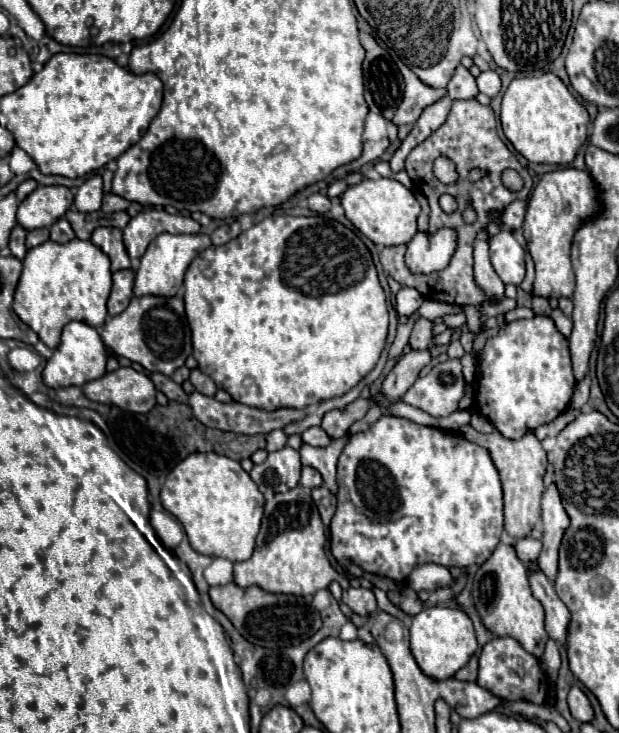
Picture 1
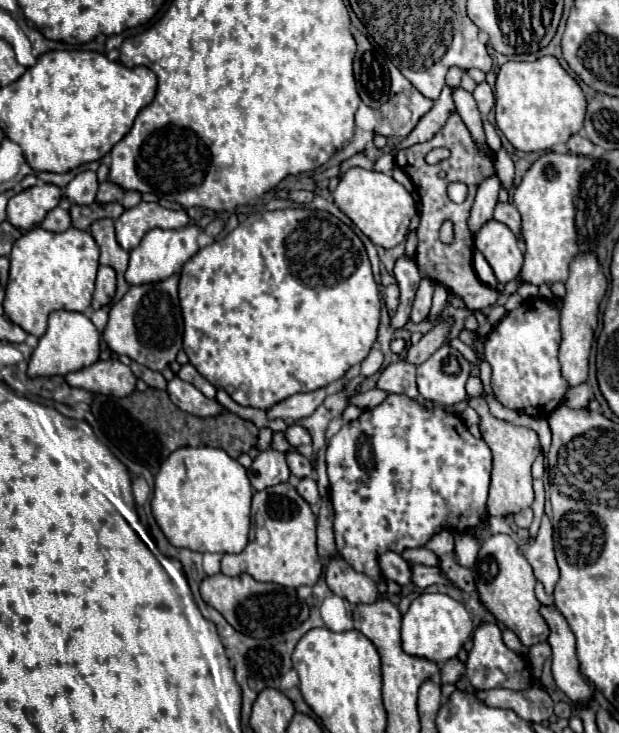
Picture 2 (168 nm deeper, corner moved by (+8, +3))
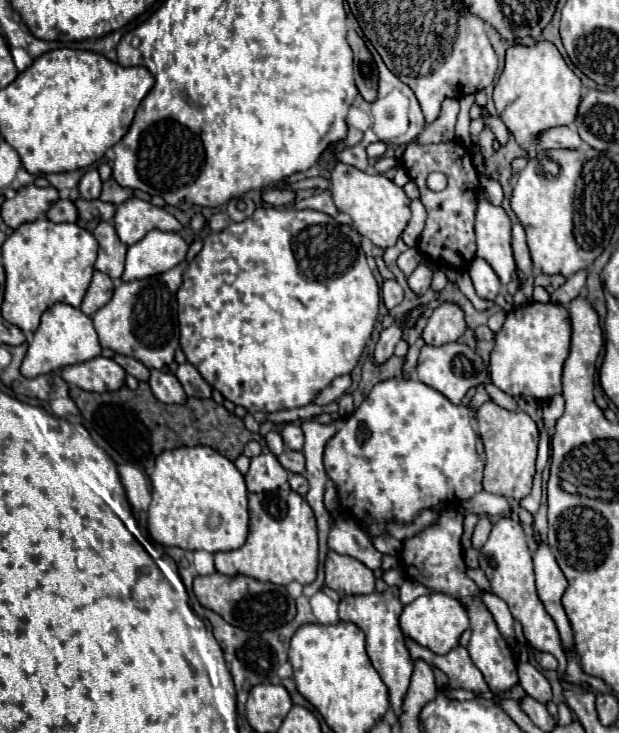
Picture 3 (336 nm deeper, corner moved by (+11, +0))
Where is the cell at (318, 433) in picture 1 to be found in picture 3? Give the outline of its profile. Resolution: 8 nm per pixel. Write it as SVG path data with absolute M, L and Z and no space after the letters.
M287 423L281 431L281 437L283 437L283 443L287 449L293 449L293 451L301 451L303 449L303 431L299 425L293 425L293 423Z

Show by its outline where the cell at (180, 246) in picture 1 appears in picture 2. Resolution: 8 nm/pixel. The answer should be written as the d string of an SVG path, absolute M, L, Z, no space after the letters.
M190 224L188 228L180 228L180 230L162 230L162 228L150 230L144 236L144 240L130 252L130 266L126 270L126 282L128 284L152 284L152 282L162 282L178 274L180 268L186 264L186 260L198 252L200 234L202 230L198 224Z

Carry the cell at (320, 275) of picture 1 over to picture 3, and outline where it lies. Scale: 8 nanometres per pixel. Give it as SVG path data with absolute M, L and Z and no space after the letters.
M259 207L255 213L239 223L231 223L227 229L219 233L207 233L203 239L203 249L197 253L197 257L189 263L189 267L183 273L183 285L177 291L179 301L179 327L181 327L181 347L187 355L187 361L193 363L203 379L225 399L229 399L235 405L245 407L249 413L263 411L263 413L275 413L283 409L303 407L315 401L319 391L323 391L335 377L347 375L353 371L353 367L359 363L363 349L373 333L377 315L379 315L379 287L377 281L367 265L365 253L359 243L359 235L343 225L339 225L331 215L315 209L273 209L273 207Z

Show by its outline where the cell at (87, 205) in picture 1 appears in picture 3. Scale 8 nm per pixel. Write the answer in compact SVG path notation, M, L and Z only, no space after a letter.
M89 169L79 181L79 195L83 199L97 199L101 193L101 179L97 169Z

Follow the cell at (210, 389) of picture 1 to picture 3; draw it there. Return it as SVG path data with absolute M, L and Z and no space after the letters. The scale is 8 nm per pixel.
M191 363L179 365L179 369L175 371L175 377L179 379L181 387L189 397L199 397L199 399L211 397L211 385L201 377L201 373Z

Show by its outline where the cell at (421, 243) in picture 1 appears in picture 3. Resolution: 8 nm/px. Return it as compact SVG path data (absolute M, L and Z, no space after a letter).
M393 323L391 327L381 331L381 337L379 337L375 351L373 351L373 363L375 365L383 365L385 361L389 361L393 357L393 349L395 349L397 341L401 339L401 335L403 335L403 331L397 323Z

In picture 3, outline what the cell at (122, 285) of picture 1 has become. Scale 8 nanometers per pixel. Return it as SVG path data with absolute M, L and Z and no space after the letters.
M95 271L93 273L93 279L91 279L91 285L83 297L83 303L81 303L81 311L89 317L95 315L97 309L101 309L105 303L109 303L111 295L113 295L113 281L109 279L109 275L101 273L101 271Z

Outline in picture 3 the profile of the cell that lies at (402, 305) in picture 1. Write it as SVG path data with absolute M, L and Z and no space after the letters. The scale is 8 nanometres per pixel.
M395 279L383 281L383 285L381 285L381 297L383 297L385 307L393 309L395 305L399 305L403 301L403 289L399 287L399 283Z

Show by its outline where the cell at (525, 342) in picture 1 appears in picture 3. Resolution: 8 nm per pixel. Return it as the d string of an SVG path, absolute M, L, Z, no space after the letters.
M527 303L511 313L503 329L495 335L489 371L491 381L507 395L531 395L545 403L561 393L561 373L571 351L571 323L569 311L557 303Z

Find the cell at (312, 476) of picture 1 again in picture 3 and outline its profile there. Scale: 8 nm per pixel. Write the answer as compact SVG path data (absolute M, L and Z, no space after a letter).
M285 449L281 455L277 455L277 459L291 473L303 473L305 471L305 457L303 457L301 451Z

